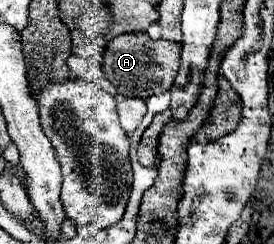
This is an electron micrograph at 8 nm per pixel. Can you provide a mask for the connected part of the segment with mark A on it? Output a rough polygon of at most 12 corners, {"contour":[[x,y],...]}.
{"contour":[[146,33],[108,41],[102,69],[124,97],[168,91],[180,45]]}

